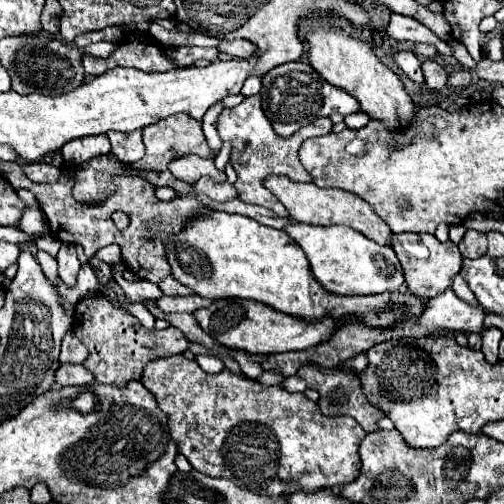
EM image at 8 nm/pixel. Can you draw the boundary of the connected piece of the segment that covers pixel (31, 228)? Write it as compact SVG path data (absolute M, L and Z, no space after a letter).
M23 189L23 191L17 191L17 195L21 197L21 201L25 203L25 209L23 209L23 215L17 223L17 227L27 233L27 235L47 235L49 233L49 227L47 227L47 219L43 215L43 211L39 209L37 205L37 199L35 195L31 195L31 191Z

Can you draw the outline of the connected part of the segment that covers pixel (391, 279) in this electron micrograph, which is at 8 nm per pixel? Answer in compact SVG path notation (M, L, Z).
M293 223L285 227L285 233L291 235L301 249L305 251L311 271L315 279L323 285L325 291L337 295L377 295L383 291L401 289L405 283L401 263L395 251L389 245L377 245L363 233L357 233L351 227L331 225L307 225L307 223Z

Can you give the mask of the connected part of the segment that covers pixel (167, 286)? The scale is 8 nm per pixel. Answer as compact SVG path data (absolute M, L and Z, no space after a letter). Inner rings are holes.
M167 277L165 283L161 283L159 287L161 287L161 291L163 291L165 295L191 295L191 293L193 293L189 287L181 285L181 283L179 283L177 279L173 279L173 277Z

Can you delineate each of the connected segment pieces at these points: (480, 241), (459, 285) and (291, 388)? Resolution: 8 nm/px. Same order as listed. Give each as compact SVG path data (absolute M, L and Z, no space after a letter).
M467 231L463 235L463 239L459 241L459 251L463 257L467 259L477 259L481 257L485 251L487 251L487 237L483 233L477 233L477 231Z
M455 275L455 279L453 279L453 285L451 285L451 289L455 291L455 295L459 295L463 301L467 301L467 303L471 303L471 305L479 305L479 301L475 299L475 295L471 293L471 289L467 287L467 281L461 277L461 275Z
M293 375L293 377L287 377L287 379L283 379L281 381L281 387L285 389L285 391L289 391L289 393L301 393L301 391L305 391L305 383L303 383L303 379L299 379L299 375Z

